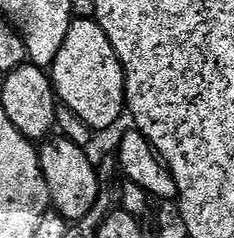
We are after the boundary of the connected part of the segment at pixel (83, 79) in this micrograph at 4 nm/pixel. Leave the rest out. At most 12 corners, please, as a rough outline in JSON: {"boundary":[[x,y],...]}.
{"boundary":[[95,18],[52,62],[57,100],[96,131],[125,114],[124,67]]}

